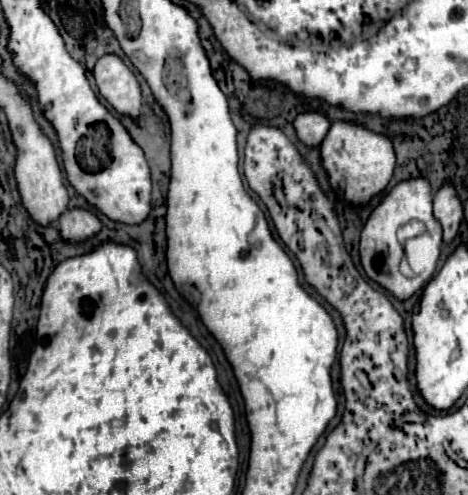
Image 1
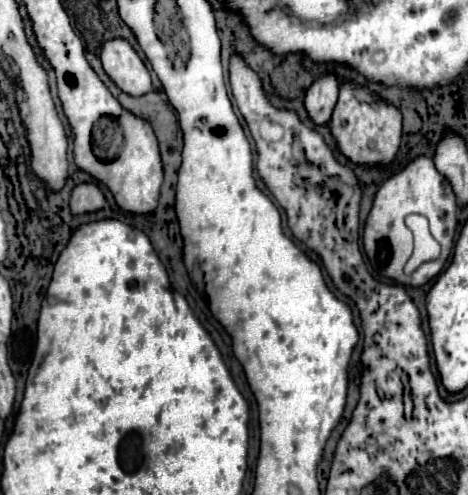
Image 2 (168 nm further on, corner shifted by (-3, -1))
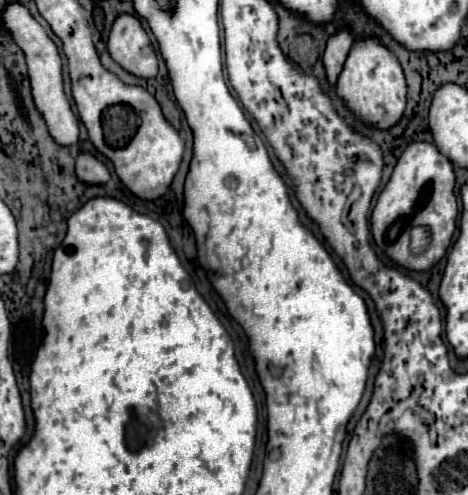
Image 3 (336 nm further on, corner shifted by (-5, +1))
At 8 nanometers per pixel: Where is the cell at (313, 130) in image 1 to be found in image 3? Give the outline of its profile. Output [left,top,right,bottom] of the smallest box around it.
[324,32,352,86]

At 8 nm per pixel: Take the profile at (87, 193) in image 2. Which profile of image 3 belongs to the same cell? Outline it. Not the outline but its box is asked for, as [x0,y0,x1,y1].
[76,156,110,184]

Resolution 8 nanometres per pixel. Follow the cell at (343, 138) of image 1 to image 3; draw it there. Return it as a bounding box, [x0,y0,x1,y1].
[336,38,406,130]

